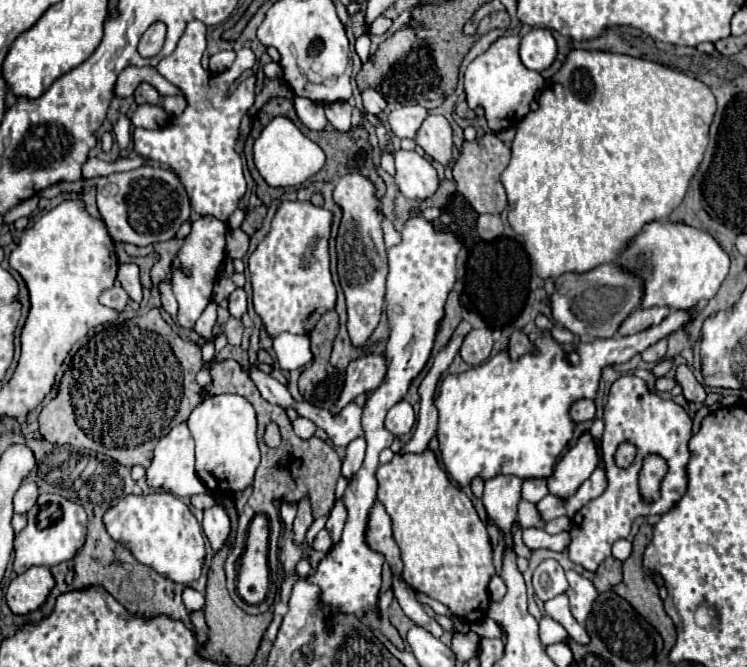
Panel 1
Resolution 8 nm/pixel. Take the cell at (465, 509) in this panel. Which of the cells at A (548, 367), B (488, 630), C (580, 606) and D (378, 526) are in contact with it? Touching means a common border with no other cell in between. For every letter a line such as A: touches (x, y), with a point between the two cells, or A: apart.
A: touches (451, 478)
B: touches (478, 621)
C: apart
D: touches (392, 533)

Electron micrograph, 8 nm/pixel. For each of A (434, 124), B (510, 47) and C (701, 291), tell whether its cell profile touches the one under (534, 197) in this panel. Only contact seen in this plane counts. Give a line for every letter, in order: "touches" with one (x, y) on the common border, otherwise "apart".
A: apart
B: touches (541, 90)
C: touches (636, 236)

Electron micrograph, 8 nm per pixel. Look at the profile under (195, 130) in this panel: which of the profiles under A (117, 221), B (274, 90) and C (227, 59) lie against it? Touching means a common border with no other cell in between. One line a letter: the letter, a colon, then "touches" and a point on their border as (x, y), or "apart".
A: touches (180, 183)
B: touches (252, 104)
C: touches (223, 69)

